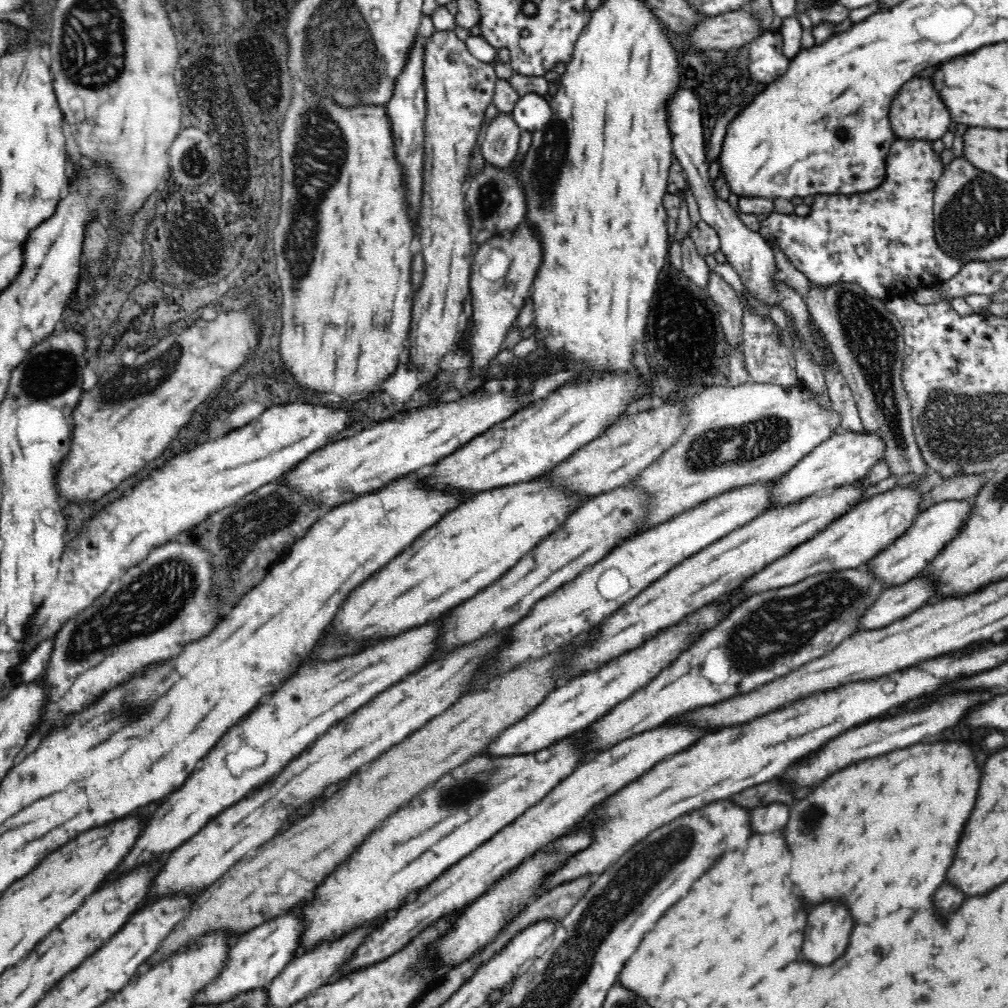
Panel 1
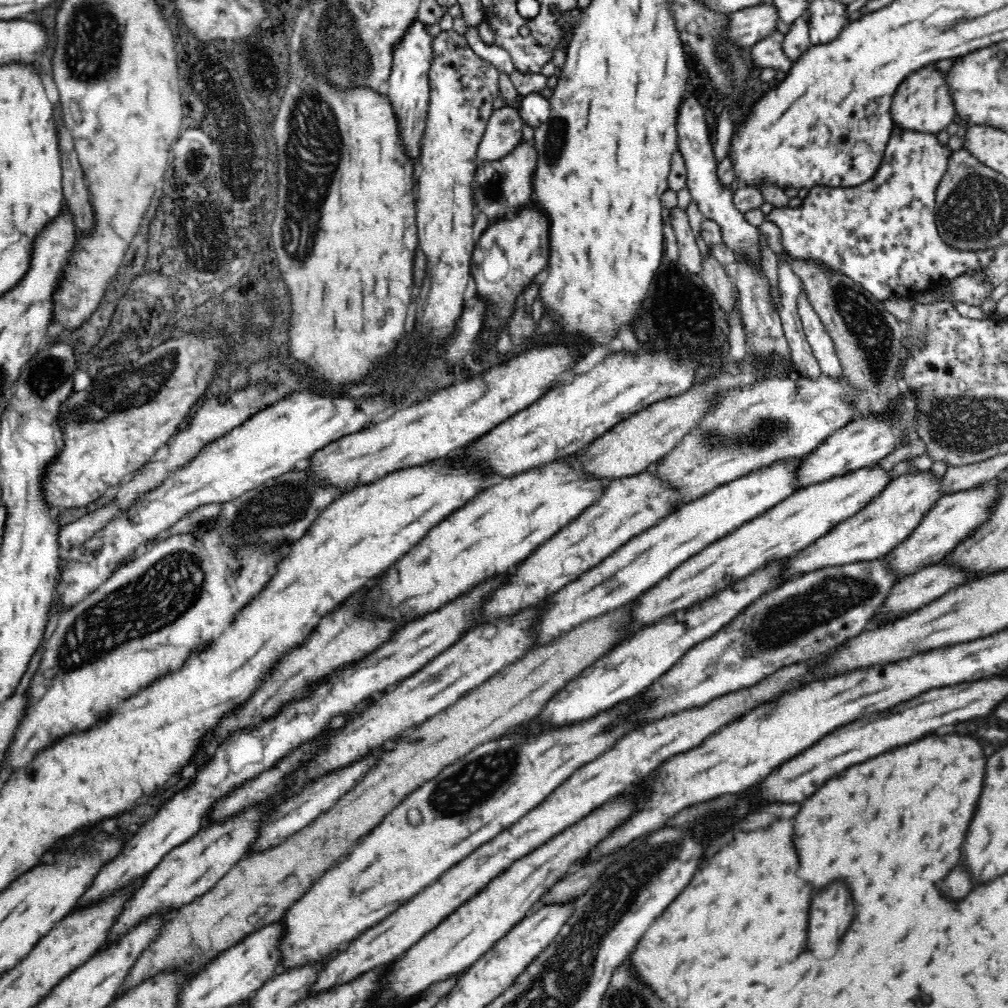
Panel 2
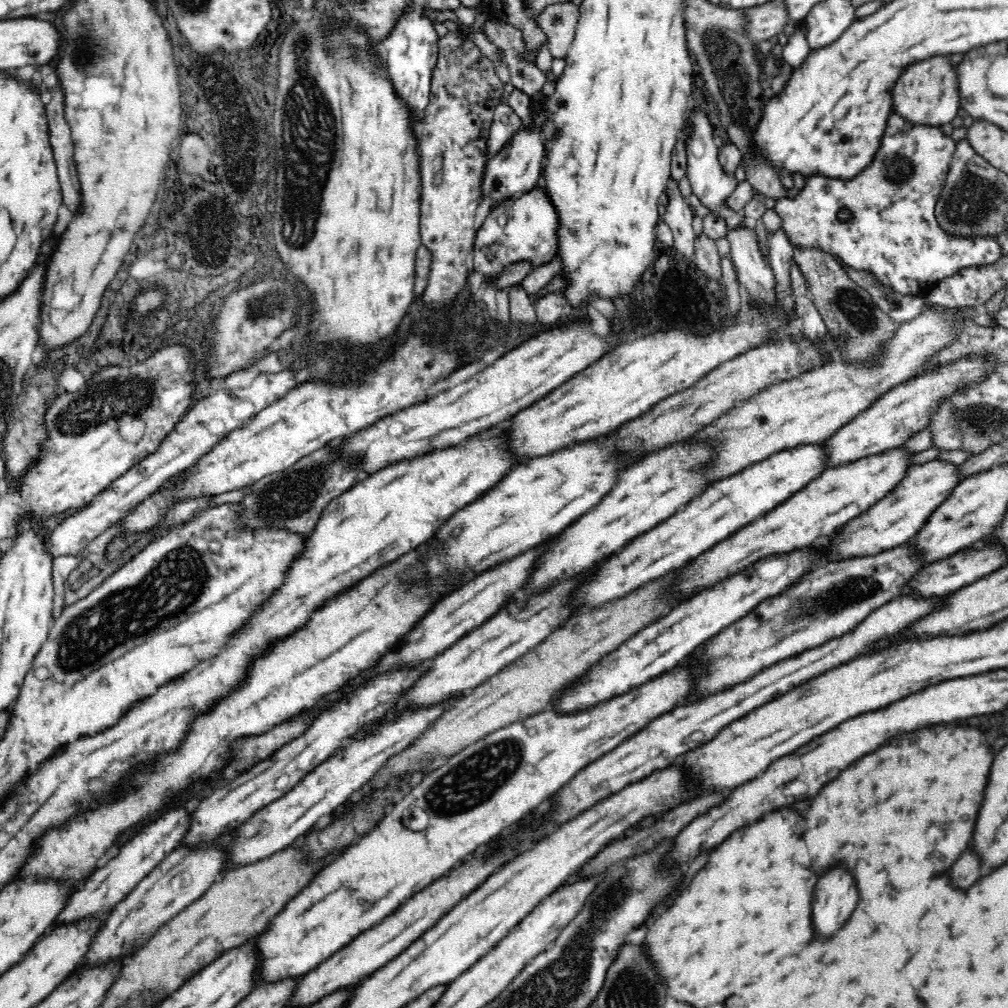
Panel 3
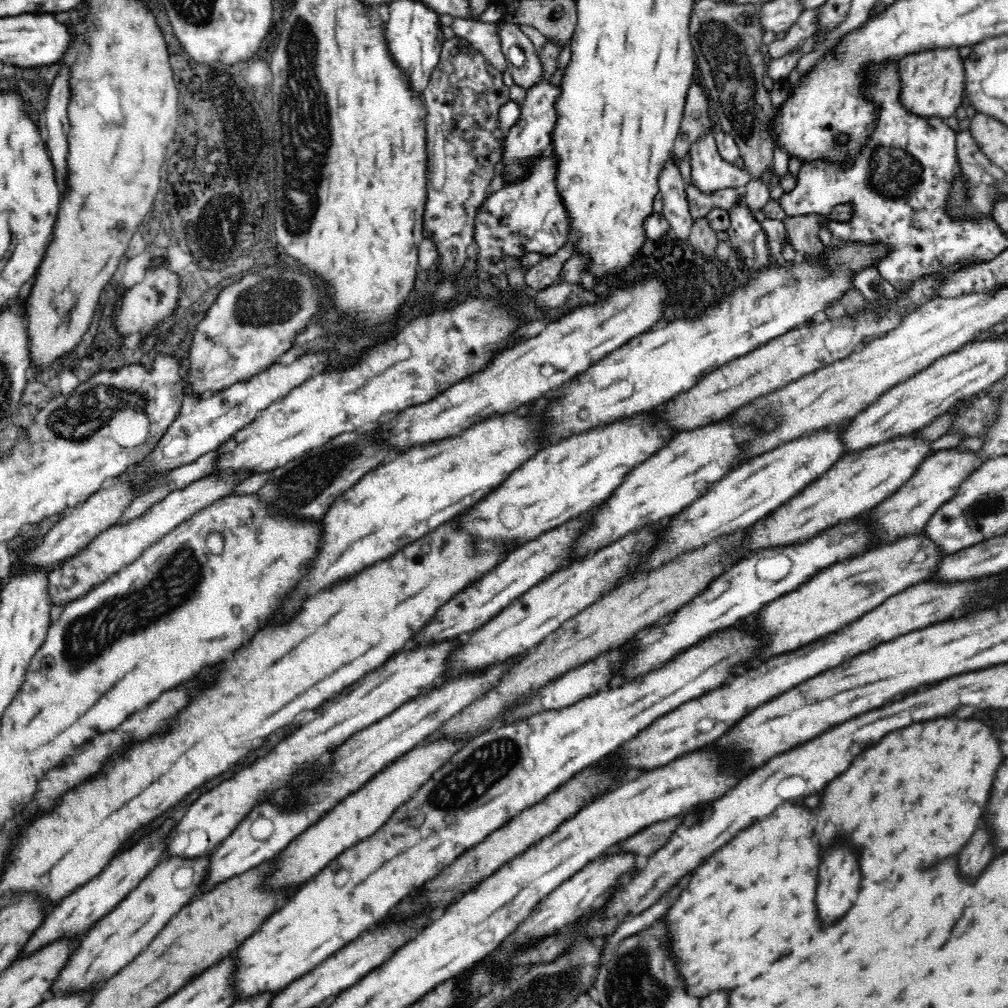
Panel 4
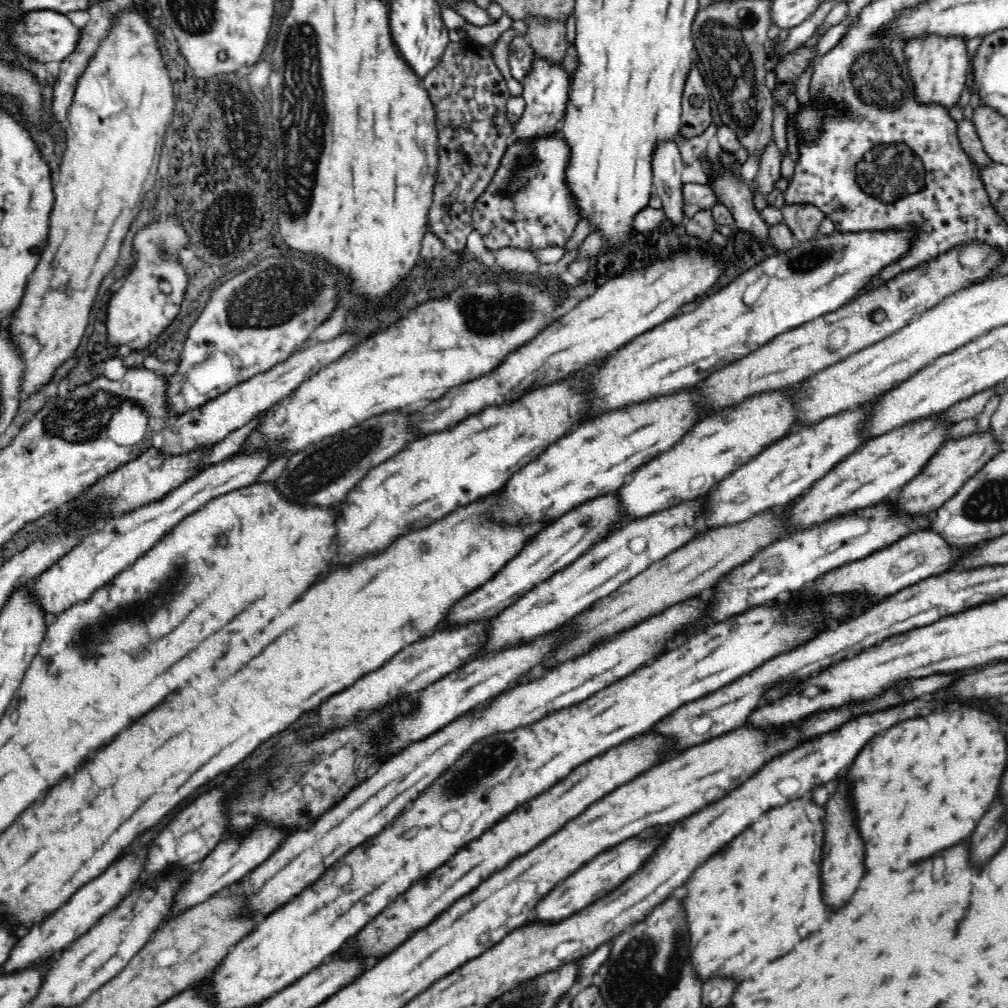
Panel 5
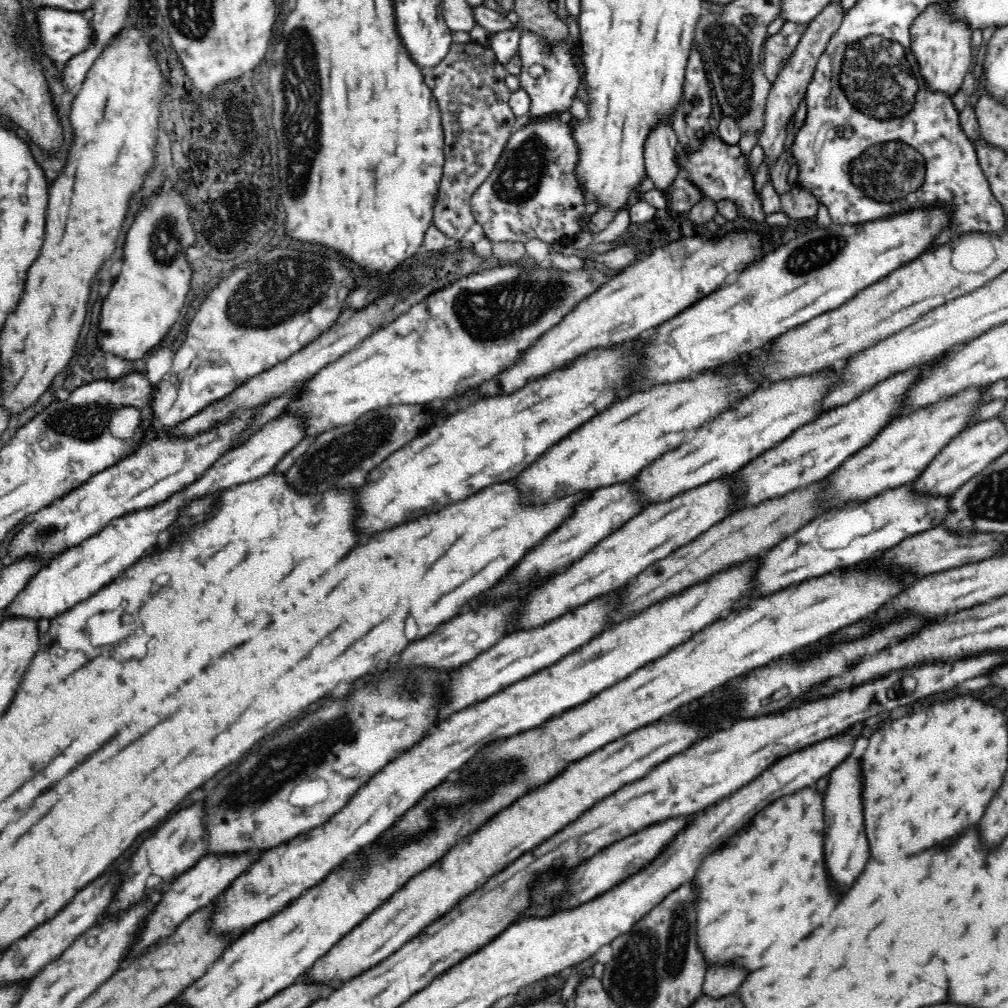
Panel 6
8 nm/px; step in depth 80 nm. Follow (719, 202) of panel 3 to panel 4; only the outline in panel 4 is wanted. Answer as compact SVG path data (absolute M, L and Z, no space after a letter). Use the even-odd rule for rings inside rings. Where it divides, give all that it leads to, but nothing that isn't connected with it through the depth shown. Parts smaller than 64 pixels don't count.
M711 127L706 128L694 140L688 155L690 155L691 185L706 195L714 191L745 187L750 181L750 175L745 168L740 170L722 159Z

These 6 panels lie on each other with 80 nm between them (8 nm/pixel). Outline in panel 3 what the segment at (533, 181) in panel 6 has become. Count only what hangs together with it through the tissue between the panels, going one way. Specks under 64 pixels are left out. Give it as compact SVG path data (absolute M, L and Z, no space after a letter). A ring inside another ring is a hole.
M539 181L530 192L501 202L489 212L484 226L476 233L473 271L481 273L484 281L491 284L511 265L530 262L530 271L542 267L557 256L558 230L558 213Z

